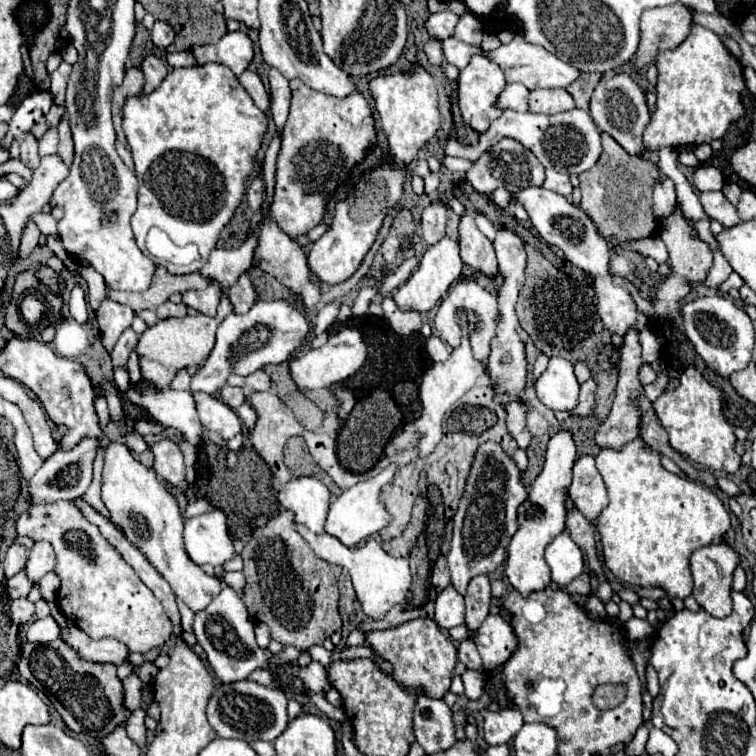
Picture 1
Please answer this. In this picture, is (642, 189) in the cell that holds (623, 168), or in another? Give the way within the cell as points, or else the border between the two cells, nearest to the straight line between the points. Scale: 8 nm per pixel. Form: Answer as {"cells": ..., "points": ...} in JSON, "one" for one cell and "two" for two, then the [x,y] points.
{"cells":"one","points":[[632,180]]}

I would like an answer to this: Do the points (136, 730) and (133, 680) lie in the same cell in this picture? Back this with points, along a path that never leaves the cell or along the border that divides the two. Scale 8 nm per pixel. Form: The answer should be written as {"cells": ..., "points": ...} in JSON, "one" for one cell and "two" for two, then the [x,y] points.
{"cells":"two","points":[[131,712],[134,712],[138,707],[145,707]]}

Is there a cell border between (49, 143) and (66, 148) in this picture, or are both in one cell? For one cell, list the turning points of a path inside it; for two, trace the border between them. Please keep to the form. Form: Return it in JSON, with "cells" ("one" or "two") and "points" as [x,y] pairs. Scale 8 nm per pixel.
{"cells":"two","points":[[57,128],[59,133],[59,145],[57,154]]}

